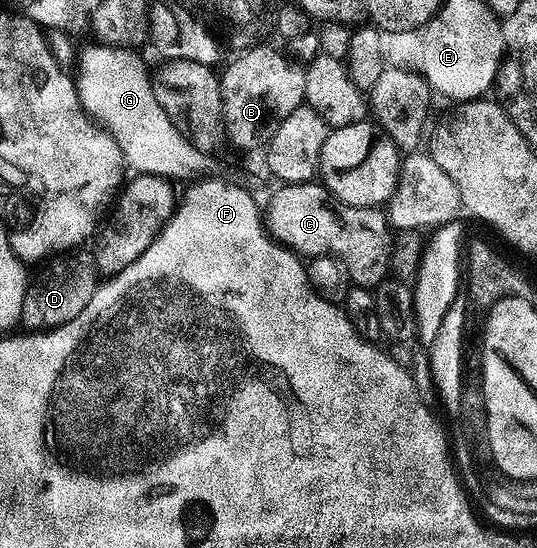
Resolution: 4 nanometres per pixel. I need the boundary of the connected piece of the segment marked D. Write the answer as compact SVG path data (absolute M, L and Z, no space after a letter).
M91 253L60 255L47 262L38 279L33 278L24 292L19 326L25 332L44 332L70 322L90 303L98 284L95 256Z

